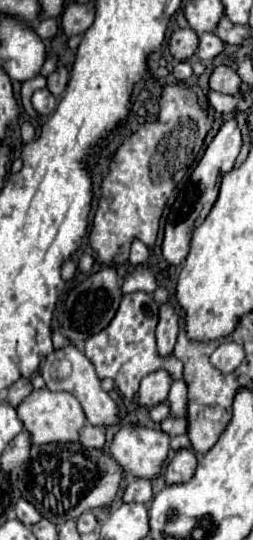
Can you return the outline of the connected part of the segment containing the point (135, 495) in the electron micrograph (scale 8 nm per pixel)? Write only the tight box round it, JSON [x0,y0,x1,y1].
[123,479,153,503]

